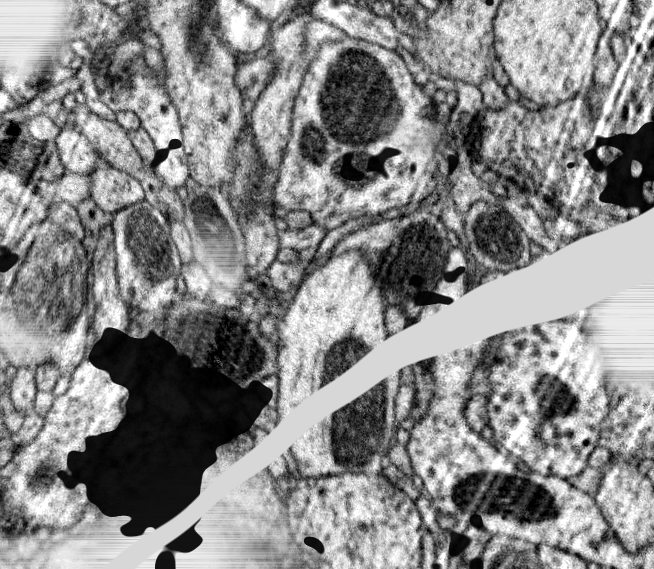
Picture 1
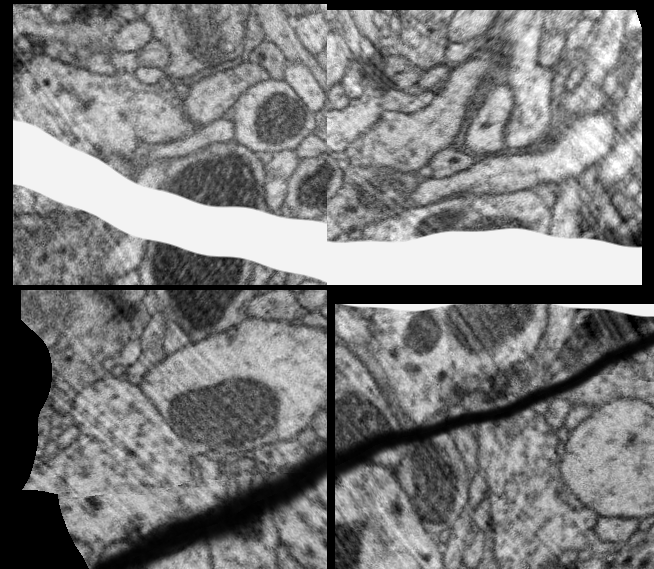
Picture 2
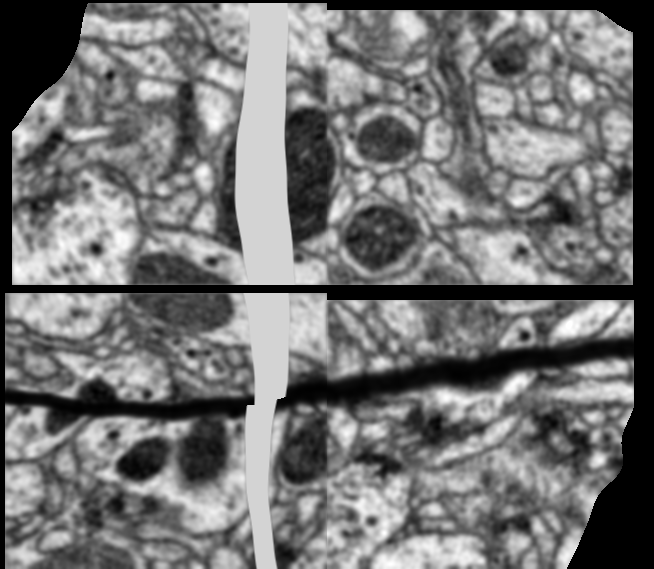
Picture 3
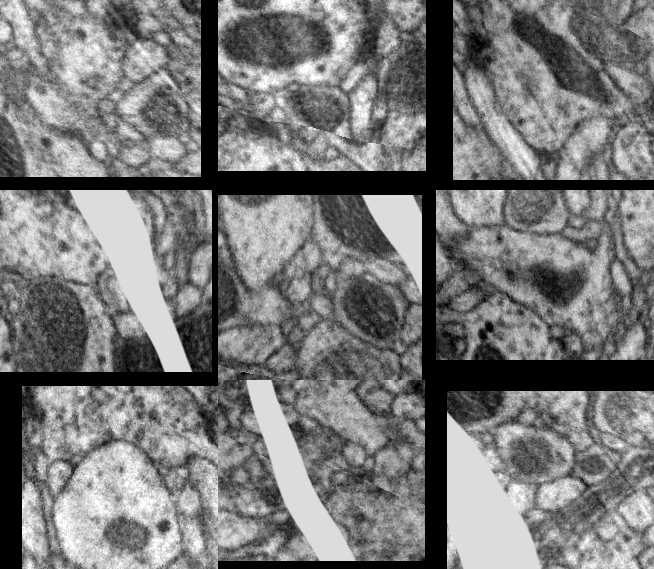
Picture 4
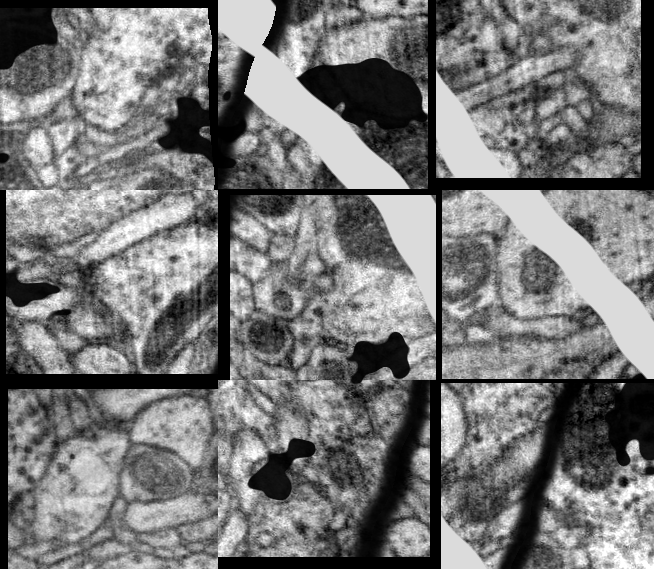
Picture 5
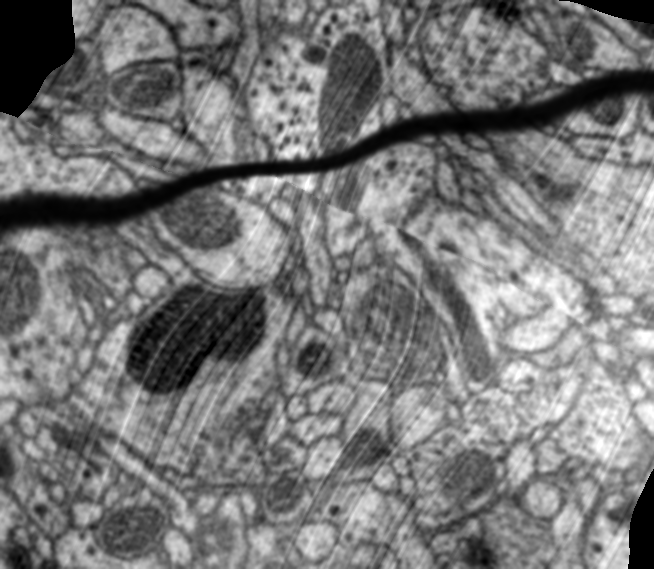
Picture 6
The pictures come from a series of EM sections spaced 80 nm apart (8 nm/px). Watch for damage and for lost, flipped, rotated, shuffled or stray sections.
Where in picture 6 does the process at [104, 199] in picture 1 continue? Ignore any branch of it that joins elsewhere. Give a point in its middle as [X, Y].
[324, 460]

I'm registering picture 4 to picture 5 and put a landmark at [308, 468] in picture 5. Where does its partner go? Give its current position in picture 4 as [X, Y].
[281, 520]

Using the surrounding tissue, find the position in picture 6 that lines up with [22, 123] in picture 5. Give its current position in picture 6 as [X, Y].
[181, 269]

